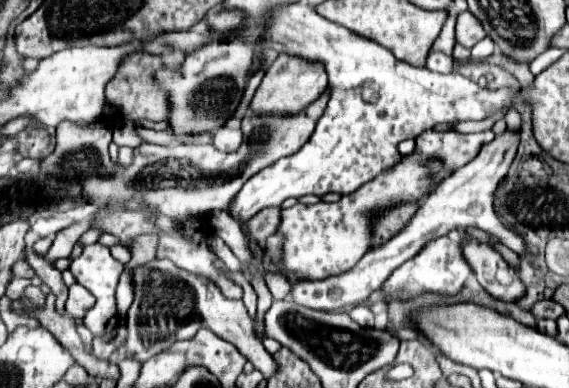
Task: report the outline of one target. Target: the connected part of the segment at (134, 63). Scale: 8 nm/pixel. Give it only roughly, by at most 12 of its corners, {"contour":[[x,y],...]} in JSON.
{"contour":[[180,50],[128,56],[106,86],[106,100],[126,120],[164,122],[168,94],[154,82],[178,68]]}

